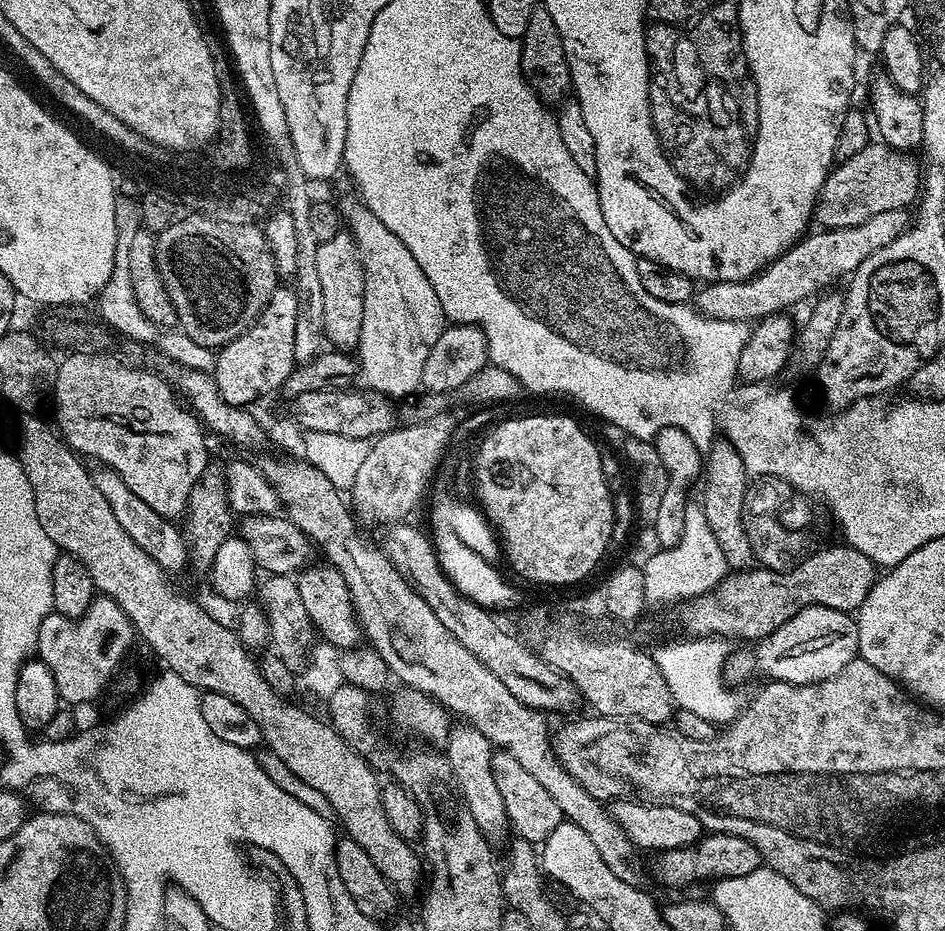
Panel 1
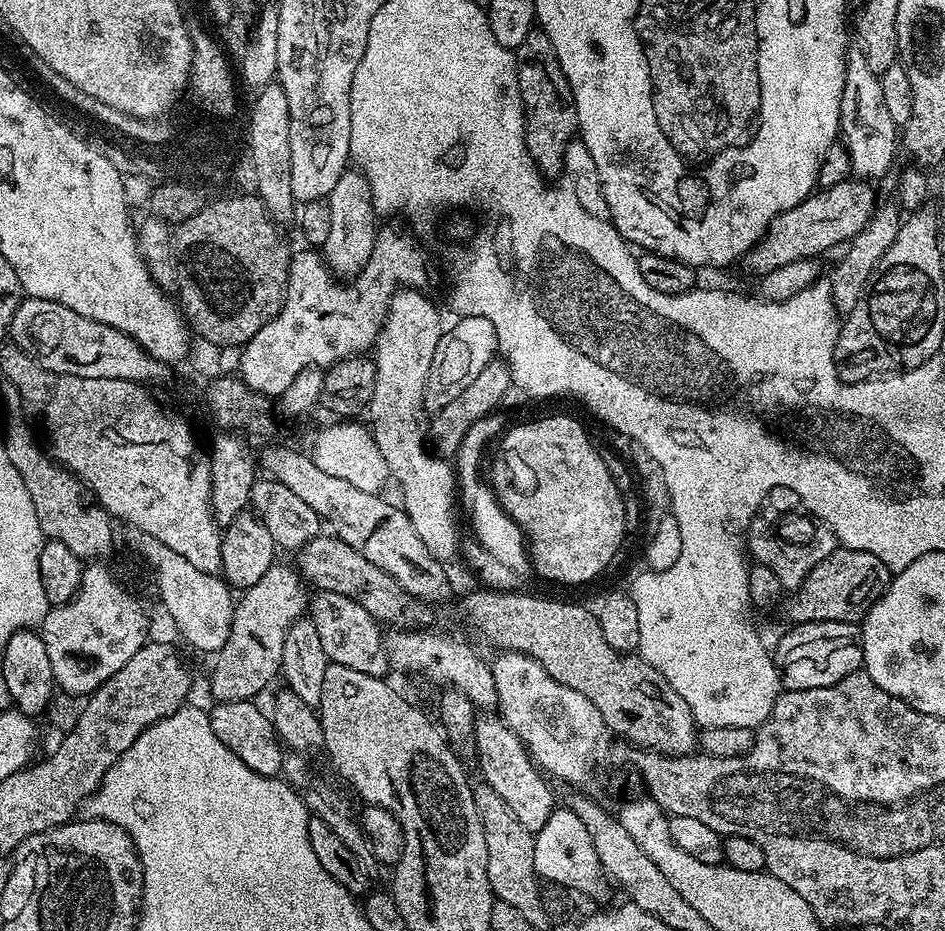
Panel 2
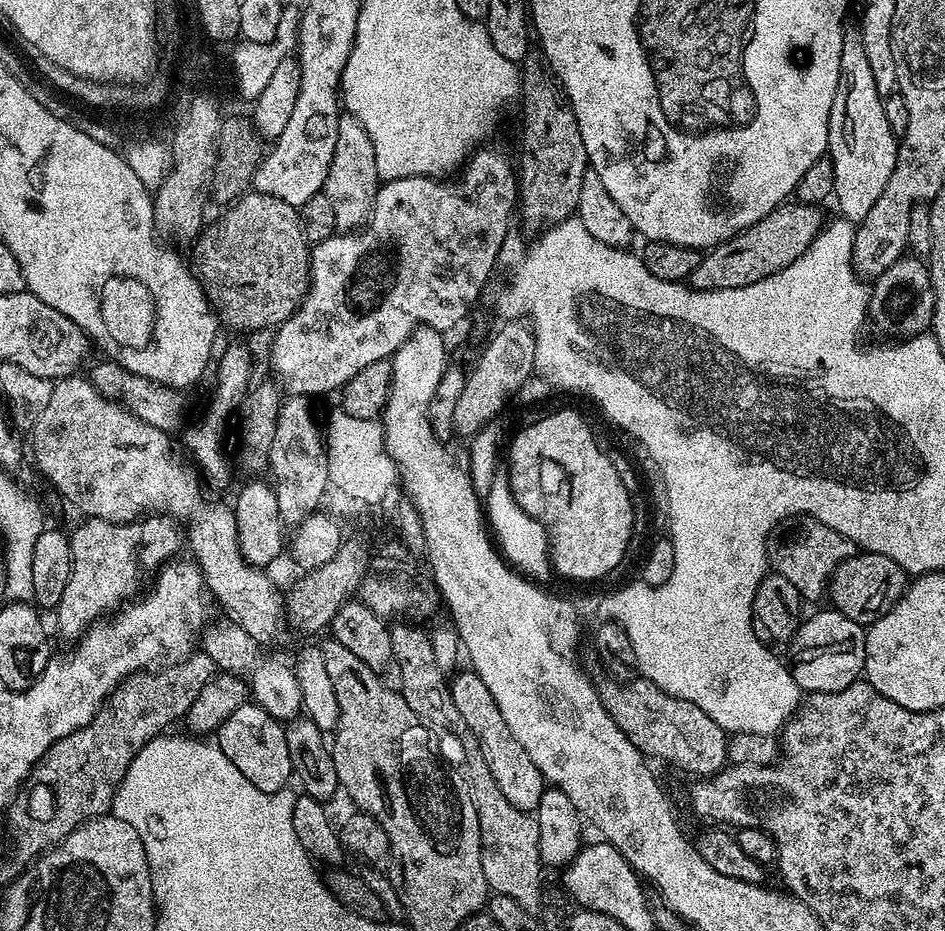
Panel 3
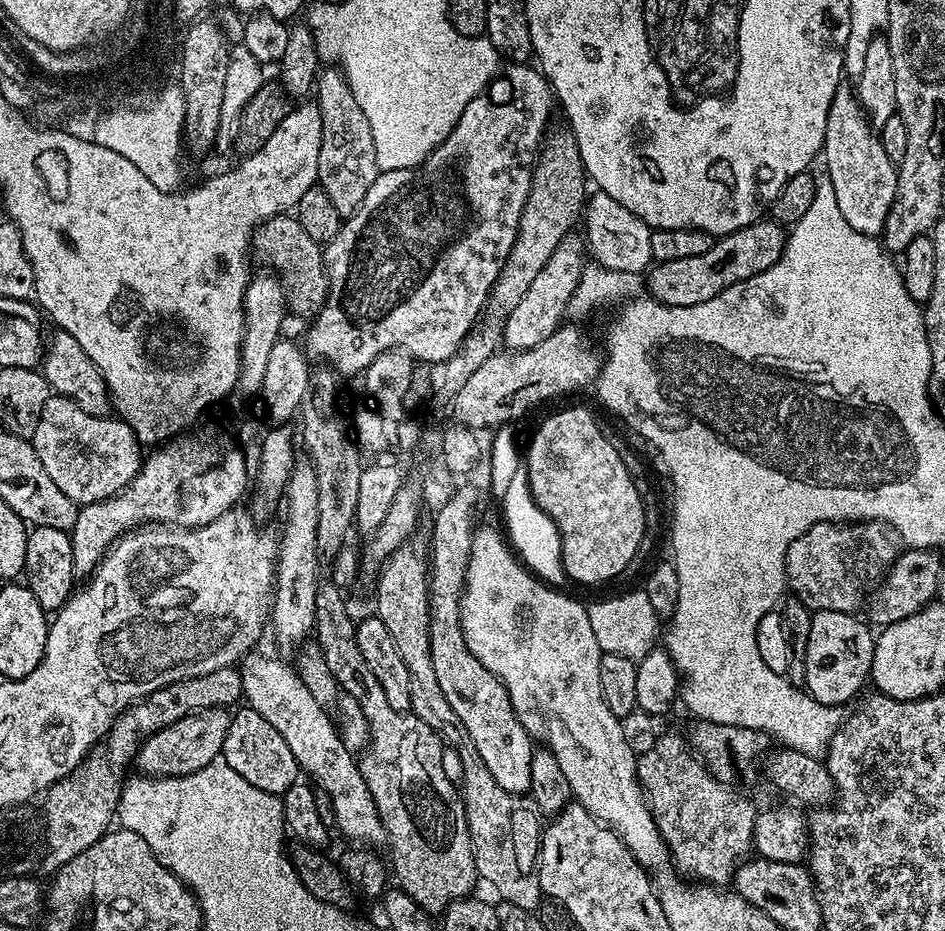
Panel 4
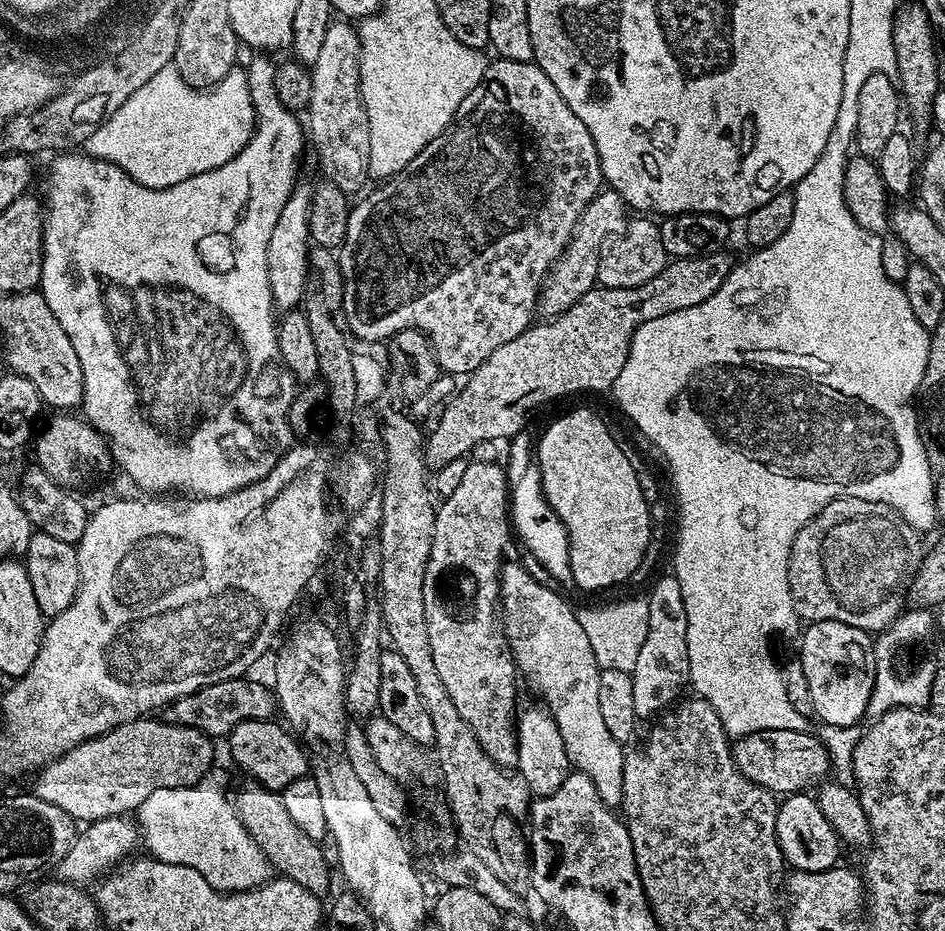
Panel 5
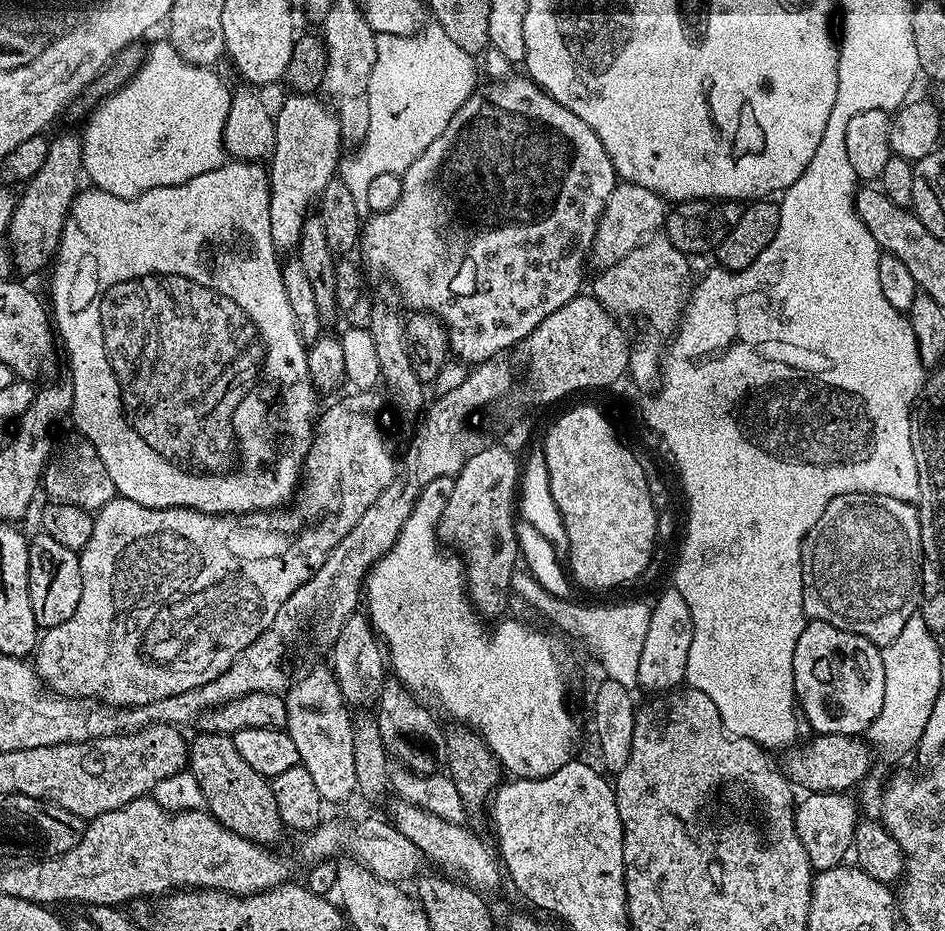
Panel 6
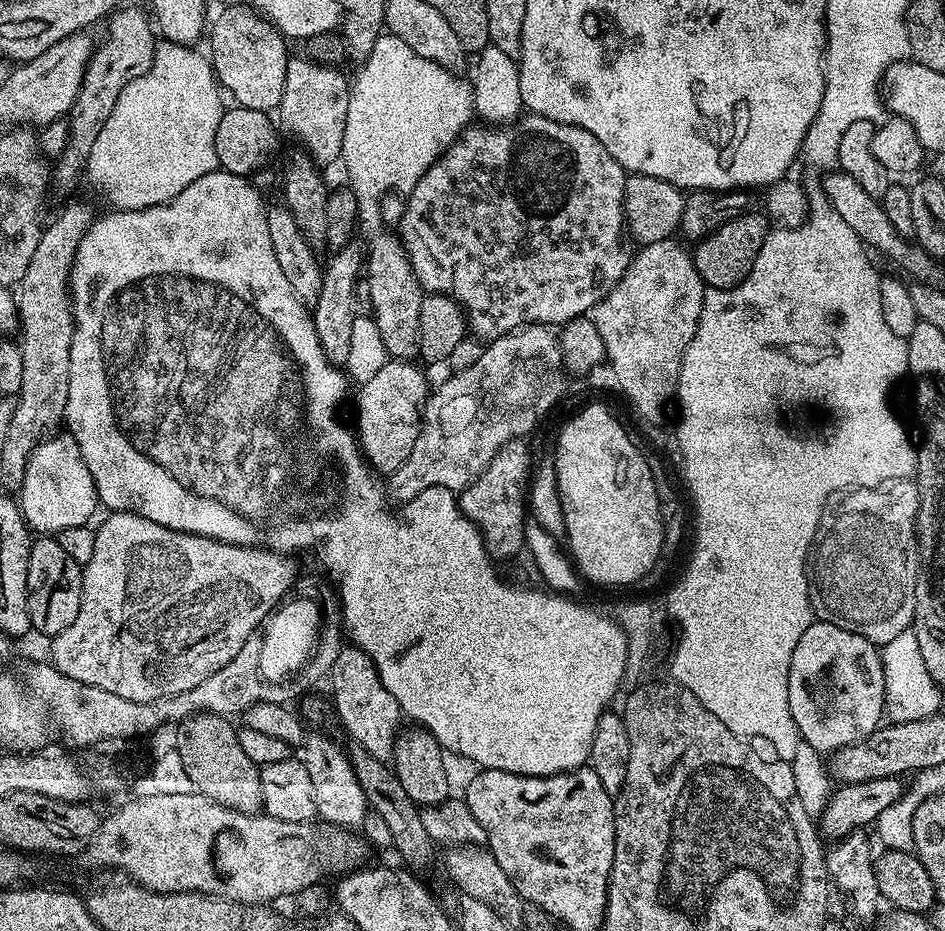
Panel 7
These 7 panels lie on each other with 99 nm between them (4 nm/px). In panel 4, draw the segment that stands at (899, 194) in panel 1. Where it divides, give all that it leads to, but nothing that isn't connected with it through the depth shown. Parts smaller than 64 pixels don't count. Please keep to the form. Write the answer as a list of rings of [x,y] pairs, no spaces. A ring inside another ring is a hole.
[[[762,218],[742,230],[719,237],[704,254],[653,265],[648,278],[649,295],[670,306],[694,306],[708,302],[730,286],[768,270],[780,260],[786,240],[783,225],[770,218]]]

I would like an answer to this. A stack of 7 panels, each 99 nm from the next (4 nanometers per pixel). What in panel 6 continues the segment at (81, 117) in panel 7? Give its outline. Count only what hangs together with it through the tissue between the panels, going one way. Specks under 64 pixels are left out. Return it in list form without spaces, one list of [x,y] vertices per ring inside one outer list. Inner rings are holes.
[[[79,135],[56,136],[48,140],[46,163],[34,178],[23,185],[16,209],[8,227],[8,238],[12,250],[14,268],[19,272],[36,272],[40,267],[53,263],[56,249],[60,247],[60,235],[68,217],[76,193],[81,191],[82,148],[84,141]]]

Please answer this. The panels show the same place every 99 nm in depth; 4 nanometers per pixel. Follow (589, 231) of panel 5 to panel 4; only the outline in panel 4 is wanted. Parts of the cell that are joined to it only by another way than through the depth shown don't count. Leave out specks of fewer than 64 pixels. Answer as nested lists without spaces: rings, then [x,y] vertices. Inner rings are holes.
[[[569,234],[561,245],[548,258],[536,279],[527,290],[524,299],[513,309],[503,328],[502,342],[509,351],[532,349],[539,342],[545,341],[550,334],[556,332],[561,325],[564,312],[569,309],[568,304],[581,280],[581,274],[586,267],[586,254],[581,237]],[[580,239],[580,240],[579,240]],[[584,251],[584,254],[582,252]]]

